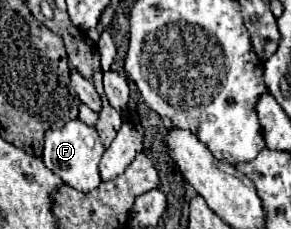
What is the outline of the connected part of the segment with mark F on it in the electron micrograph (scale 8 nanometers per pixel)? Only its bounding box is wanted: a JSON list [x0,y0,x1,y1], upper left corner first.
[42,119,104,191]

